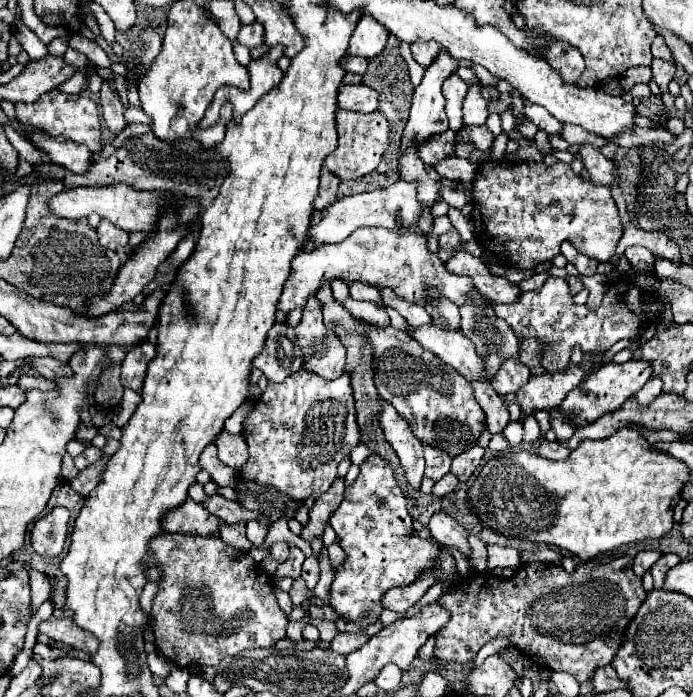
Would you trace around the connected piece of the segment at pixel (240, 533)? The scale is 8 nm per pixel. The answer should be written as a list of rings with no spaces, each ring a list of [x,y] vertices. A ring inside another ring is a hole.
[[[236,523],[236,525],[230,525],[230,527],[224,527],[224,533],[220,533],[220,539],[234,547],[234,549],[242,549],[242,551],[248,551],[252,547],[252,543],[246,539],[246,531],[244,531],[246,523]]]

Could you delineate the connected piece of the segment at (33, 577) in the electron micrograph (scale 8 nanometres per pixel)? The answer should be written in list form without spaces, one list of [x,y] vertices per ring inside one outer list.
[[[30,571],[30,589],[32,589],[32,615],[36,615],[38,607],[48,599],[50,595],[50,581],[40,571]]]

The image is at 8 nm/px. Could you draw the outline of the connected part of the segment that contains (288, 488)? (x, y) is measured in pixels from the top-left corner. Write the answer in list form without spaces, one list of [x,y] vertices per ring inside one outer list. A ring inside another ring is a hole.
[[[300,369],[282,383],[270,381],[246,417],[242,435],[250,447],[250,457],[240,469],[240,477],[290,493],[298,501],[310,495],[320,497],[334,483],[338,463],[360,443],[350,375],[342,373],[338,379],[326,381]]]

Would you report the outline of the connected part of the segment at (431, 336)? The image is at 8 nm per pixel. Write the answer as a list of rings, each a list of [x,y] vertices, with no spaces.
[[[430,323],[426,325],[426,329],[414,329],[412,325],[408,325],[406,333],[414,337],[414,341],[418,341],[424,349],[438,355],[446,365],[454,367],[466,379],[486,377],[482,359],[478,357],[472,341],[462,331],[442,329],[440,325]]]

